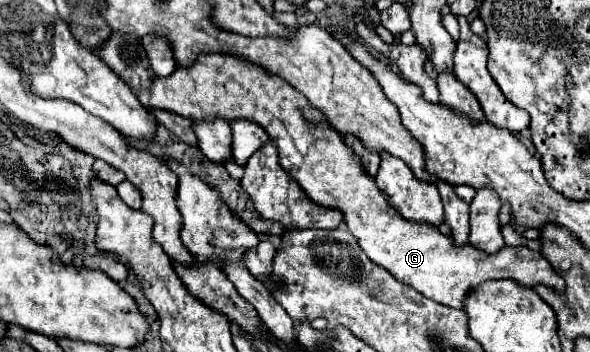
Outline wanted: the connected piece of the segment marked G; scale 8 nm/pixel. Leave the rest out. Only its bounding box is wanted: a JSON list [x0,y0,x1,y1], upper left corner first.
[96,30,564,308]

